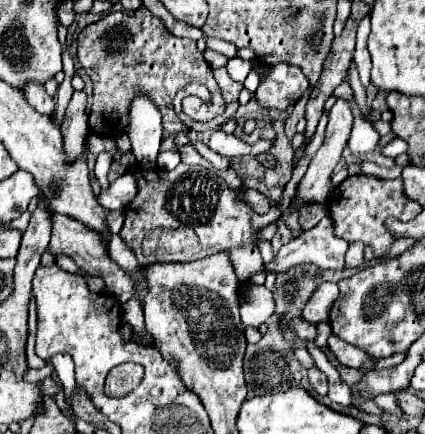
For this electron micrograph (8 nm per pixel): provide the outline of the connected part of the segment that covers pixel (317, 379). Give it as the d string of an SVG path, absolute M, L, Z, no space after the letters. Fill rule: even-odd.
M309 368L307 370L307 376L309 376L309 382L311 382L311 386L323 396L323 394L327 394L327 380L325 380L325 374L323 372L319 372L319 368Z

